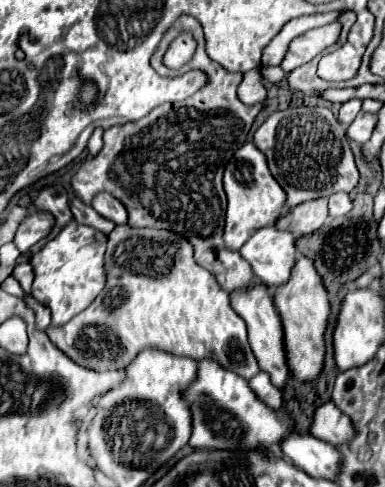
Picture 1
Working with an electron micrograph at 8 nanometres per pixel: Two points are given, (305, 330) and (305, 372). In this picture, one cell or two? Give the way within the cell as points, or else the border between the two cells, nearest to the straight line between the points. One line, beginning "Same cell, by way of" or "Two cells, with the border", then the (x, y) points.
Same cell, by way of (308, 351)

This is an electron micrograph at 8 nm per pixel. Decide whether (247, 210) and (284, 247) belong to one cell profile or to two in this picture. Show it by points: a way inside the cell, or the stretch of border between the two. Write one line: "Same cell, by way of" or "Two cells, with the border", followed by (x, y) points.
Two cells, with the border (239, 251), (258, 229), (275, 224)

